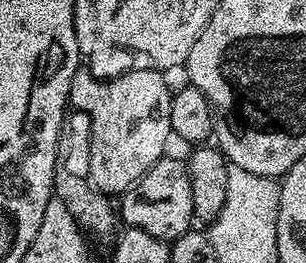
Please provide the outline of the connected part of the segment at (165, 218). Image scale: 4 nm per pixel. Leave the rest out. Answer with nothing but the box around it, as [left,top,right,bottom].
[120,155,195,242]

